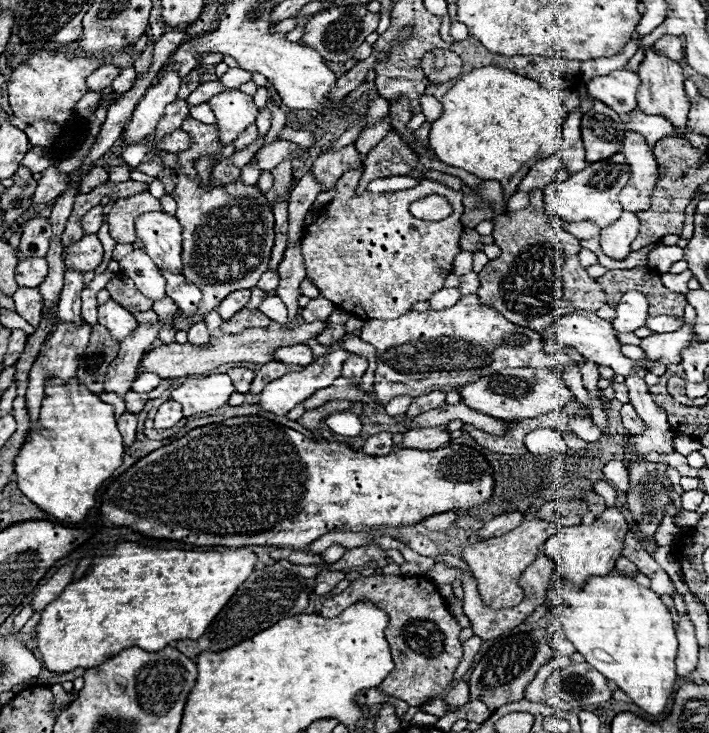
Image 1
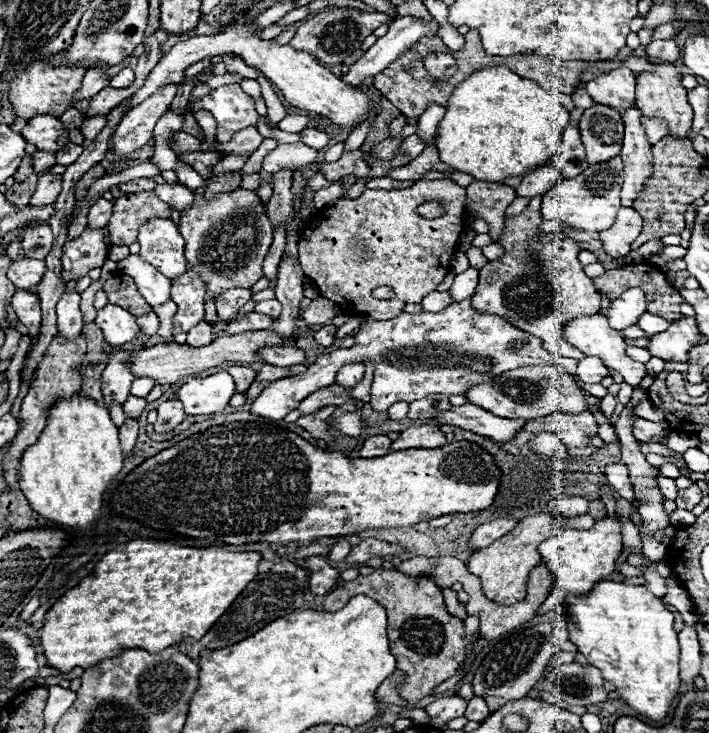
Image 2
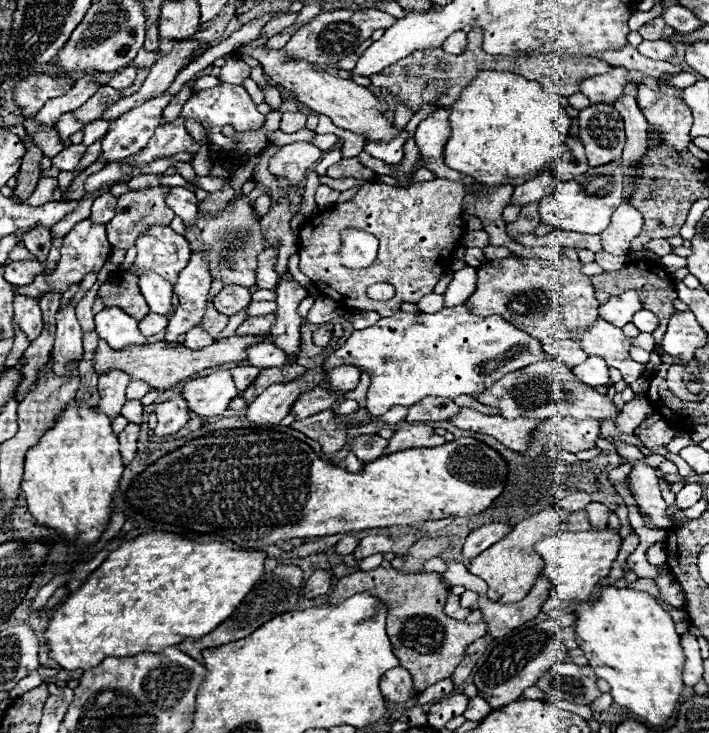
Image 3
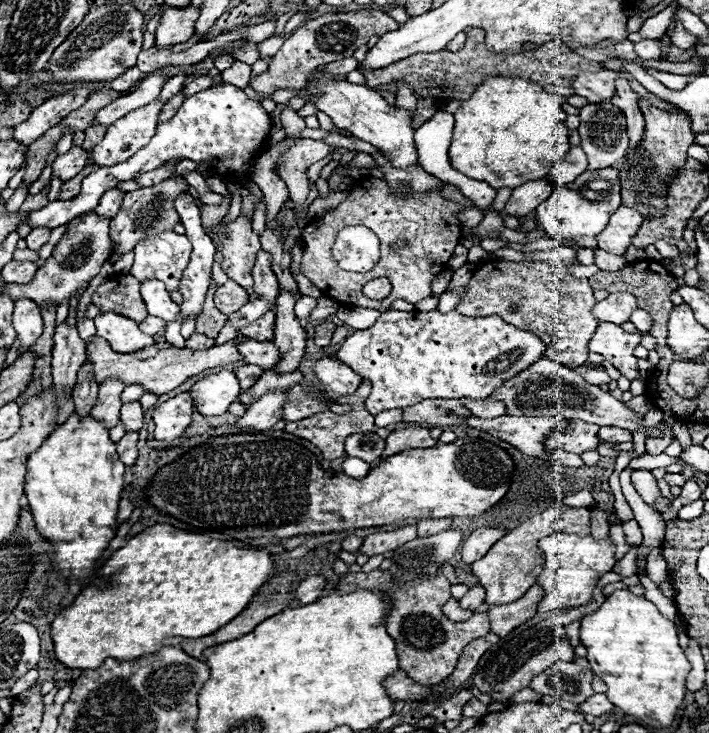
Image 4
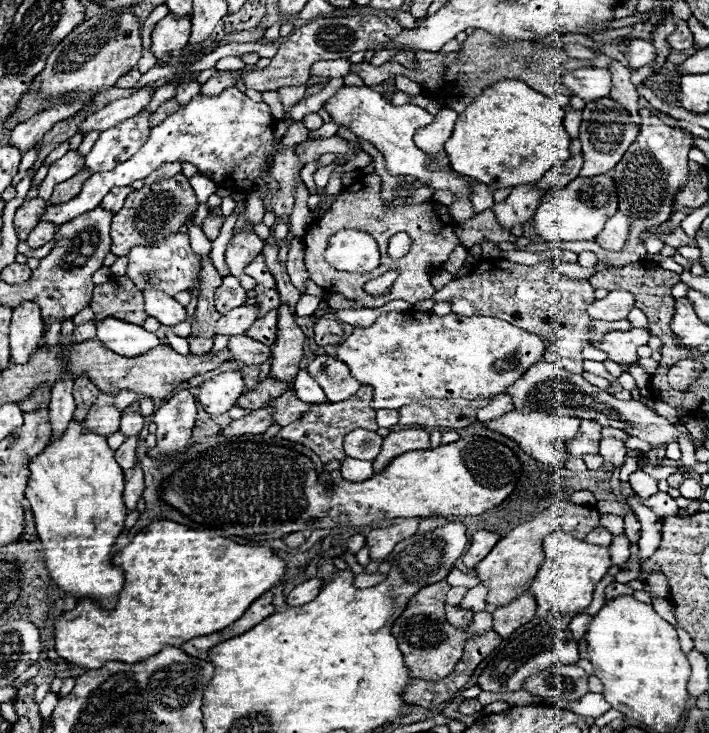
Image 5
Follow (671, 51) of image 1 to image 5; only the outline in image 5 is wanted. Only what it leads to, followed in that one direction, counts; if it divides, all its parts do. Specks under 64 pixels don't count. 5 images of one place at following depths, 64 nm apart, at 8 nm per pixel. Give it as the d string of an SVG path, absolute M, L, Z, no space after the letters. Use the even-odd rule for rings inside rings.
M640 38L638 40L632 40L626 58L628 58L628 62L634 68L642 68L644 64L652 64L652 60L656 58L654 44L652 42L646 42L646 40L640 40Z

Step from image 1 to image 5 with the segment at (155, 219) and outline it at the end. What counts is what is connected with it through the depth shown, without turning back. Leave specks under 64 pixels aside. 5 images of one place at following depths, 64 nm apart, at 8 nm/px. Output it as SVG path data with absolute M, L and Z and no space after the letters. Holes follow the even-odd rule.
M174 234L168 236L164 240L158 240L156 244L150 246L134 246L128 254L130 264L128 264L128 276L132 278L132 282L140 288L146 290L148 284L158 286L160 290L164 290L168 296L174 296L178 292L186 292L188 288L192 288L194 284L194 276L198 270L198 256L192 252L188 236L186 234Z

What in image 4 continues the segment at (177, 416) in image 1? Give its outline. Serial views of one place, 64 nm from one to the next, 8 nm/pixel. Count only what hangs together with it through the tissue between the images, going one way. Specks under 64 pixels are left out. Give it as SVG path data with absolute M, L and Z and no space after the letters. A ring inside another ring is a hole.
M182 392L182 394L158 404L154 410L156 440L164 440L168 446L178 444L182 432L192 422L192 410L194 410L194 406L192 406L192 398L188 392Z

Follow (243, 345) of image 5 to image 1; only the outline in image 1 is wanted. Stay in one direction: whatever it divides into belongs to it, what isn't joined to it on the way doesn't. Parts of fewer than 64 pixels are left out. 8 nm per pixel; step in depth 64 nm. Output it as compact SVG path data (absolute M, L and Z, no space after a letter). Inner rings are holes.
M296 344L296 346L288 346L288 348L280 348L276 350L276 360L284 362L284 364L300 364L300 366L308 366L314 362L314 354L312 348L306 344Z

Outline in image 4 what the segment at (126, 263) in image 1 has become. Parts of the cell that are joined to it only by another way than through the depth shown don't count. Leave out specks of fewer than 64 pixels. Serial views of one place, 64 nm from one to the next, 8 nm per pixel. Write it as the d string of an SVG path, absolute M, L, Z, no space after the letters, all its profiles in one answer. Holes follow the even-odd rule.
M144 280L142 298L146 302L148 314L164 318L166 322L176 320L180 308L178 308L178 304L172 302L170 292L164 288L164 284L160 284L160 280Z

